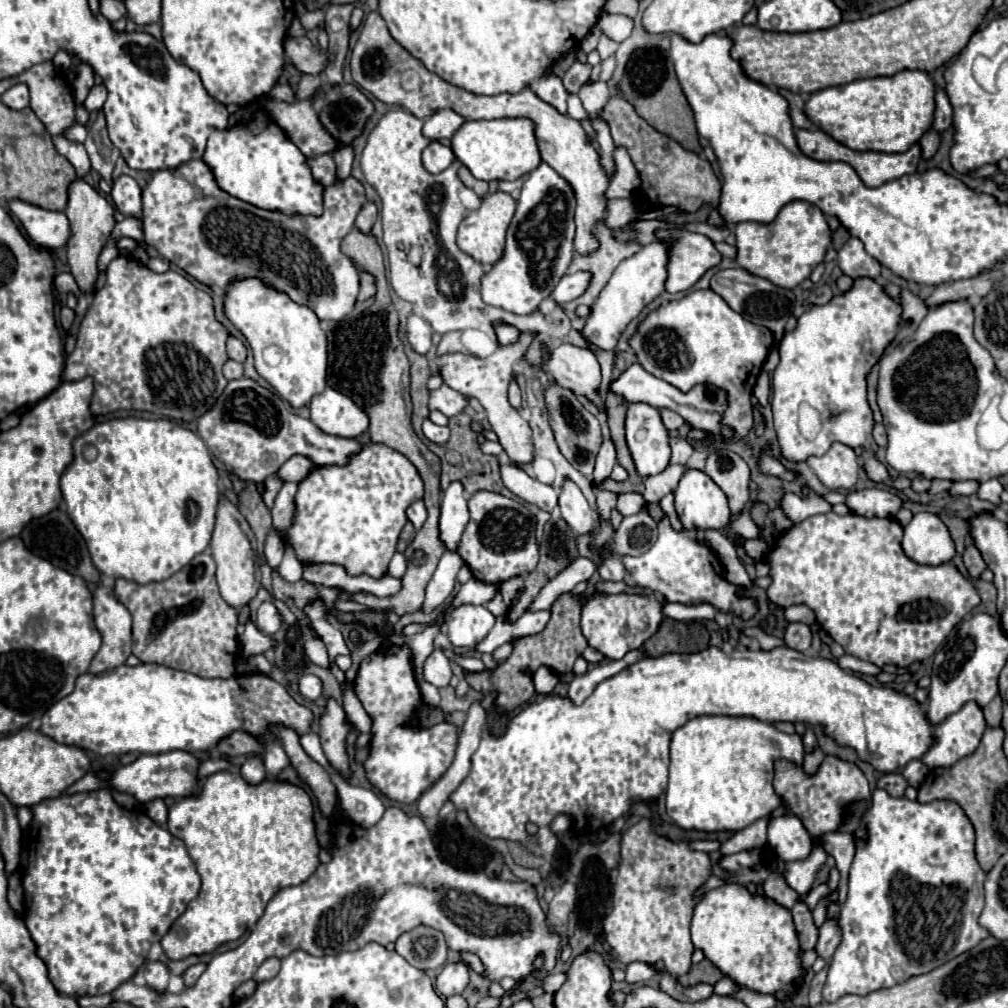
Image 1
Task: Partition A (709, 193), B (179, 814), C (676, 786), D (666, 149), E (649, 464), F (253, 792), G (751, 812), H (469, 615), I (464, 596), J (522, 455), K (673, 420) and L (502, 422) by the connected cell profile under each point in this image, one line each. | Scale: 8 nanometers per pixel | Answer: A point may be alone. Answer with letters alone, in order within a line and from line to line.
A D
B F
C G
E
H
I
J L
K

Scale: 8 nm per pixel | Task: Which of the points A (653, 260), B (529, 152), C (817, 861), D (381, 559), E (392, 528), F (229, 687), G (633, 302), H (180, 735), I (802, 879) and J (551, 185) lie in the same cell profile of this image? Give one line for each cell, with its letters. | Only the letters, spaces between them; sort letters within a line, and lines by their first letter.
A G
B
C I
D E
F H
J

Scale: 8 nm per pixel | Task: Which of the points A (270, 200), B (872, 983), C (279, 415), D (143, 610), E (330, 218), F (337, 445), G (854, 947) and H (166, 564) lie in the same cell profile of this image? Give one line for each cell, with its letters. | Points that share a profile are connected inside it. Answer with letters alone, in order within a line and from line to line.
A
B G
C F
D
E
H

